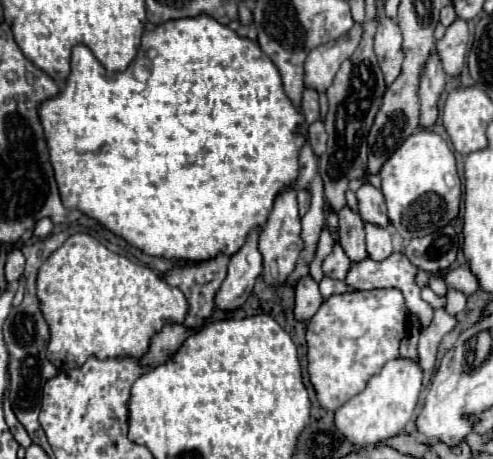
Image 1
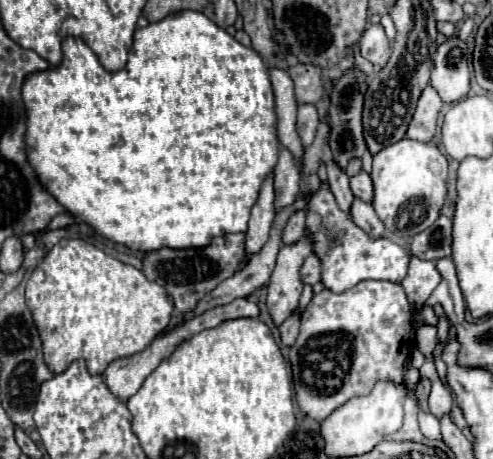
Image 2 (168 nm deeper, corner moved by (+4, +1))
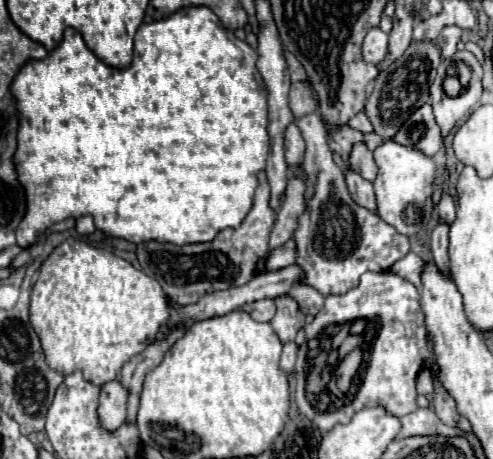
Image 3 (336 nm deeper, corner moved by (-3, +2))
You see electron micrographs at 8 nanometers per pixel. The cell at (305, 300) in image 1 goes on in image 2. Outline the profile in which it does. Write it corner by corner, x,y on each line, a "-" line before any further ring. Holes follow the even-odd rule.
293,313
293,317
289,317
289,321
285,321
281,327
279,327
279,335
281,335
281,343
291,347
297,339
297,333
299,333
299,315

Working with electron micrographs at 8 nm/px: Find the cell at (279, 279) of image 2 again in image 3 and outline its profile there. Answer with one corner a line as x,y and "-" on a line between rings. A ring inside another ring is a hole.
278,296
274,302
276,302
276,314
270,322
272,328
276,330
276,334
282,342
294,340
296,332
304,326
304,314
302,314
298,302
290,296

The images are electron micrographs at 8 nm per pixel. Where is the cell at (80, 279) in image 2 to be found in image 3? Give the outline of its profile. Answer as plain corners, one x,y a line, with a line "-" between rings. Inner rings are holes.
68,238
54,248
42,264
40,276
30,294
30,322
40,336
48,366
64,376
74,370
82,370
84,378
98,386
114,380
132,356
152,344
156,340
156,332
168,324
168,316
168,296
154,278
136,270
130,262
114,256
112,252
94,248
78,238

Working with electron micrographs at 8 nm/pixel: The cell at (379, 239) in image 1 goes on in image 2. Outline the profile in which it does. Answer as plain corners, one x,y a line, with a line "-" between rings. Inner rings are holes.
353,199
351,203
351,217
357,225
361,225
361,229
365,229
371,237
381,237
385,231
385,225
381,223
381,219
377,217
375,209
371,207
371,203
365,203
361,199

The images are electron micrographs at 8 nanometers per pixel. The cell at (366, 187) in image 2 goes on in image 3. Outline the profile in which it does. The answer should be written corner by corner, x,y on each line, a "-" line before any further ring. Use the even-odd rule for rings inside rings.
356,144
350,154
350,166
354,172
364,176
364,180
374,182
376,180
376,164
372,158
372,152
366,148
366,144

